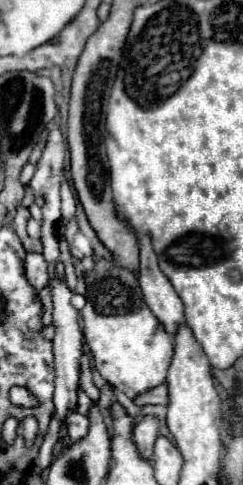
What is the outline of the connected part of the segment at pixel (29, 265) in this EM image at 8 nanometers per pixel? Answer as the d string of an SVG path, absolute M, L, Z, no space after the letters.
M25 250L25 268L27 268L27 280L35 288L35 292L41 292L41 288L47 284L47 262L41 252Z

